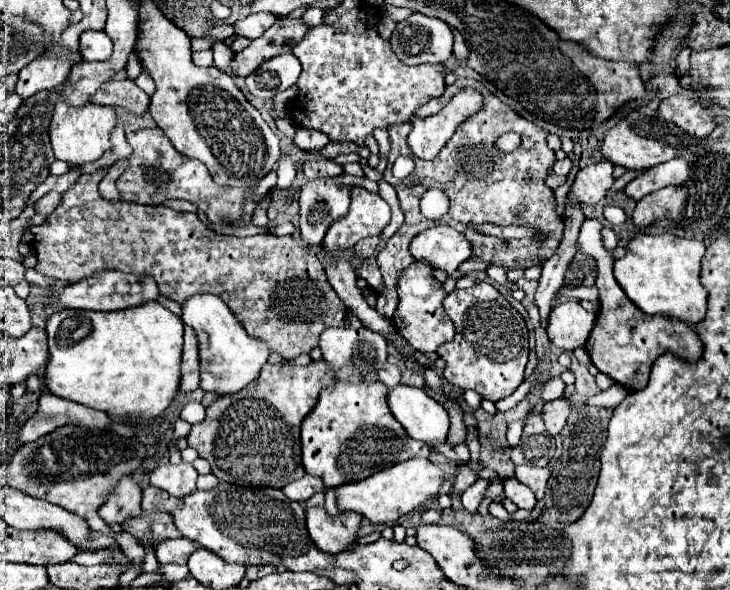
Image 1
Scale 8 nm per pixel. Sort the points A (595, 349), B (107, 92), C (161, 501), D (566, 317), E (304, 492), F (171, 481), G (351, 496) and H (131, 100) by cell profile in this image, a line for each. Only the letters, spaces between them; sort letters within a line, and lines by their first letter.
A
B H
C
D
E
F
G

